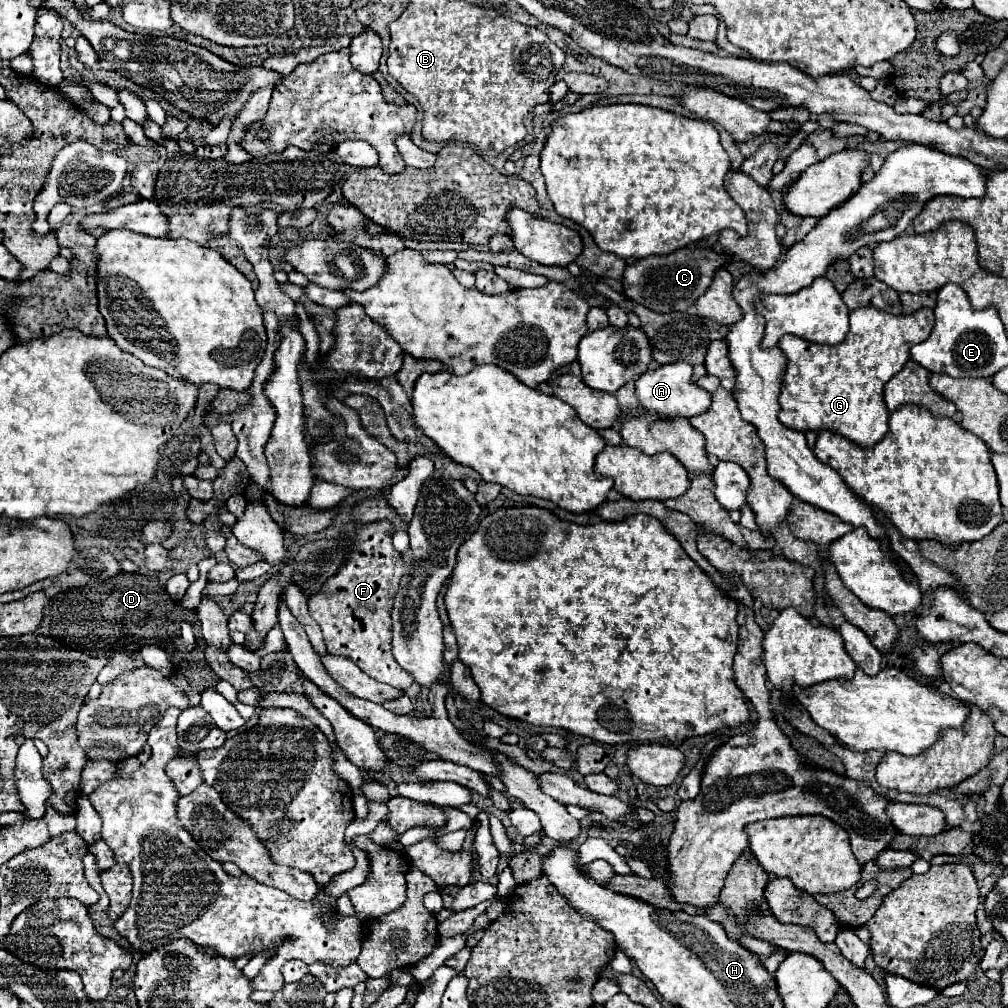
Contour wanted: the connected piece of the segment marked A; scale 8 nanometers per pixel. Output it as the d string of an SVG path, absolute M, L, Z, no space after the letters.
M671 362L645 372L635 384L639 406L649 412L657 412L661 416L685 416L685 418L691 418L709 410L711 396L695 382L691 382L691 374L693 374L693 368L685 362Z

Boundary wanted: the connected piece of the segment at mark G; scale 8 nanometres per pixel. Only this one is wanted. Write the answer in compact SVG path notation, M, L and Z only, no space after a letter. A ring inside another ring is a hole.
M869 306L869 308L857 308L849 314L849 332L845 340L837 346L813 344L813 342L801 340L799 336L785 334L779 340L779 348L787 358L787 368L785 368L785 376L781 378L781 394L779 394L781 424L801 432L831 430L853 440L859 446L875 446L877 440L881 440L889 430L889 424L887 424L889 410L883 402L883 386L887 384L889 378L893 378L899 372L899 368L905 366L905 362L909 360L911 346L917 342L923 342L931 334L933 324L935 324L935 318L931 308L921 308L913 314L895 316Z

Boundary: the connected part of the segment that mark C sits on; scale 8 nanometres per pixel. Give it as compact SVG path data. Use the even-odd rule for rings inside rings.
M681 248L667 256L647 256L629 264L623 272L623 294L653 312L687 312L711 286L713 274L725 264L725 255L703 248Z

